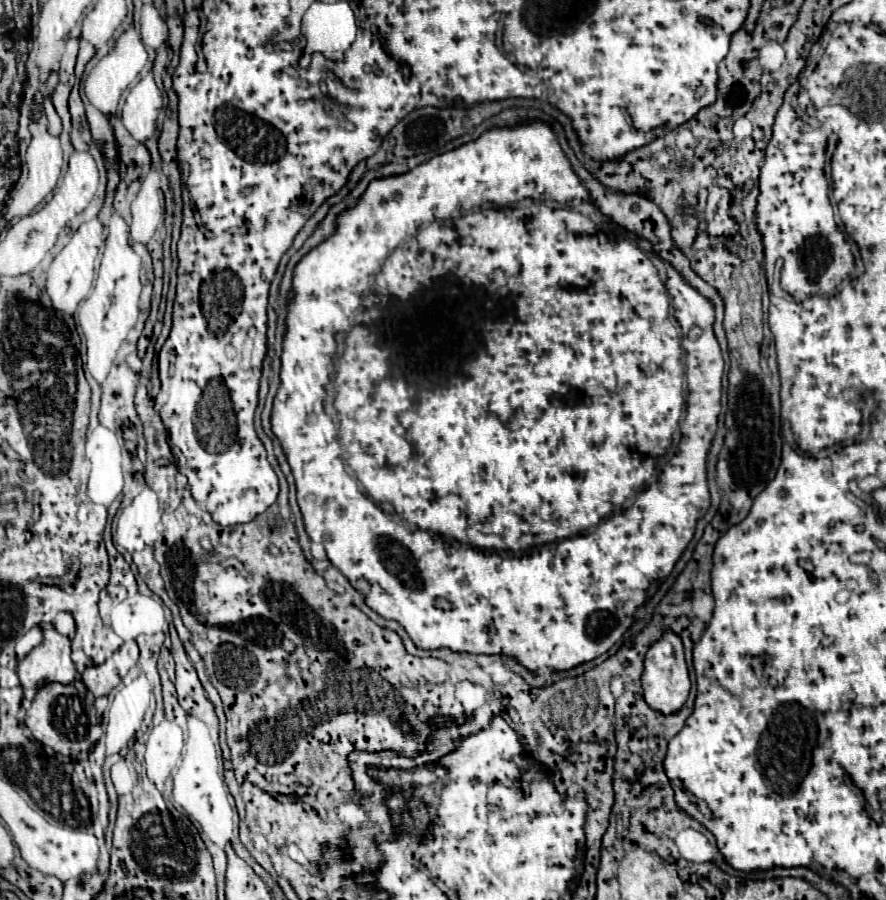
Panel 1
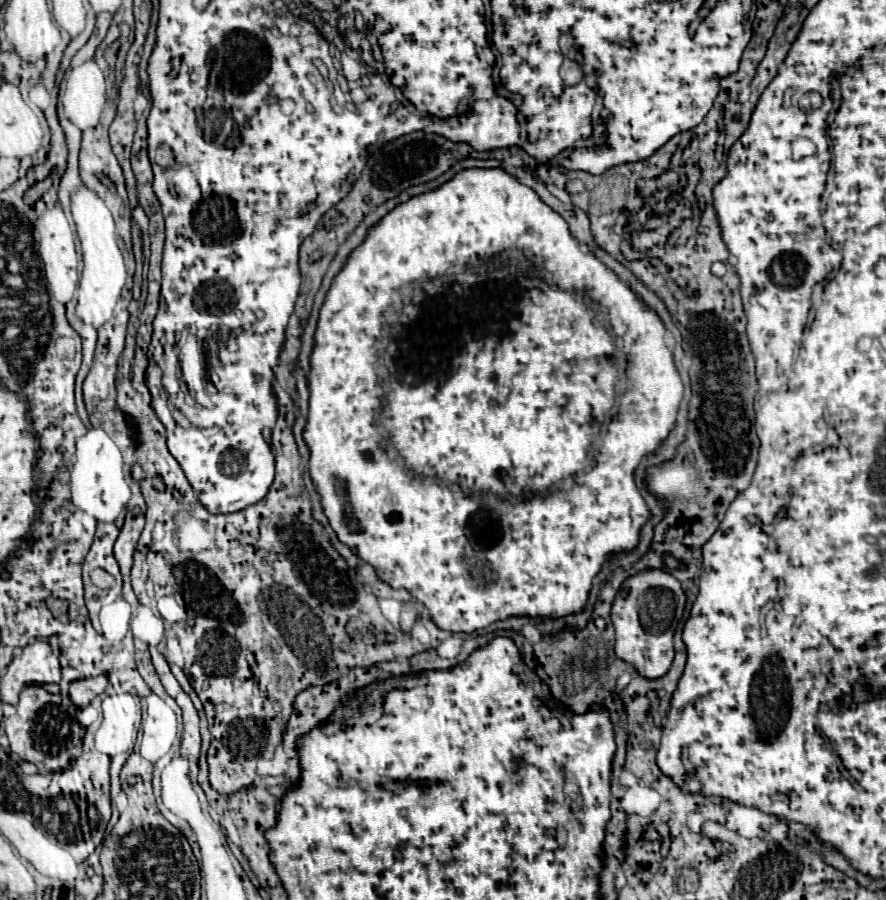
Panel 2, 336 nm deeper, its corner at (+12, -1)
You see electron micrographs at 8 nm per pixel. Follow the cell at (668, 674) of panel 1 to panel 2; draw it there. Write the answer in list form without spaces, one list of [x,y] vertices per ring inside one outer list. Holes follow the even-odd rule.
[[[642,569],[636,575],[628,577],[612,603],[612,623],[616,629],[616,655],[632,663],[640,675],[648,679],[656,679],[668,673],[674,659],[674,631],[678,621],[682,619],[686,605],[686,595],[680,587],[680,581],[662,571],[662,569]]]

